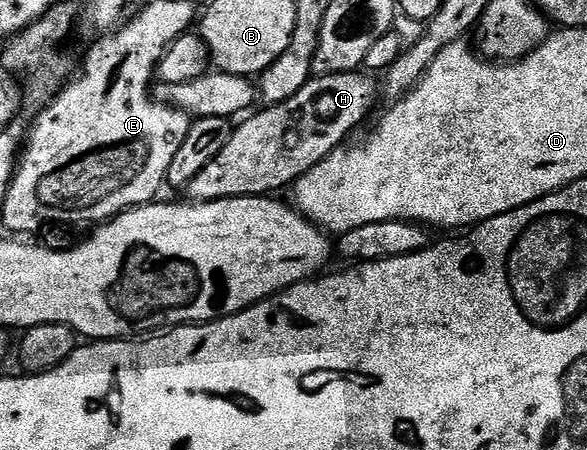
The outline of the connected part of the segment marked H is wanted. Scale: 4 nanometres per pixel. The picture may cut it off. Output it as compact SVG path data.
M346 71L336 75L320 75L313 77L298 93L293 93L289 101L281 101L274 105L264 106L264 111L256 110L250 117L244 118L243 124L236 126L231 132L229 141L225 141L225 149L193 177L193 181L185 188L186 198L191 201L208 203L214 199L236 199L242 195L270 196L279 193L282 187L290 188L313 165L317 165L329 153L344 146L347 134L366 117L375 103L377 83L372 76L359 71Z

